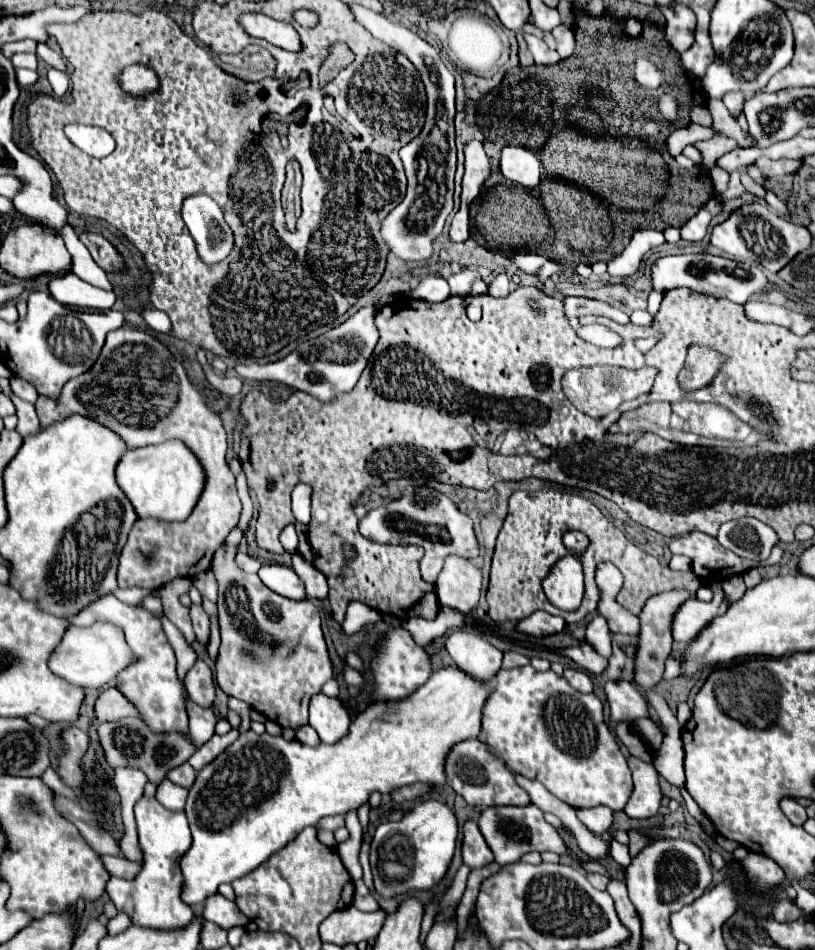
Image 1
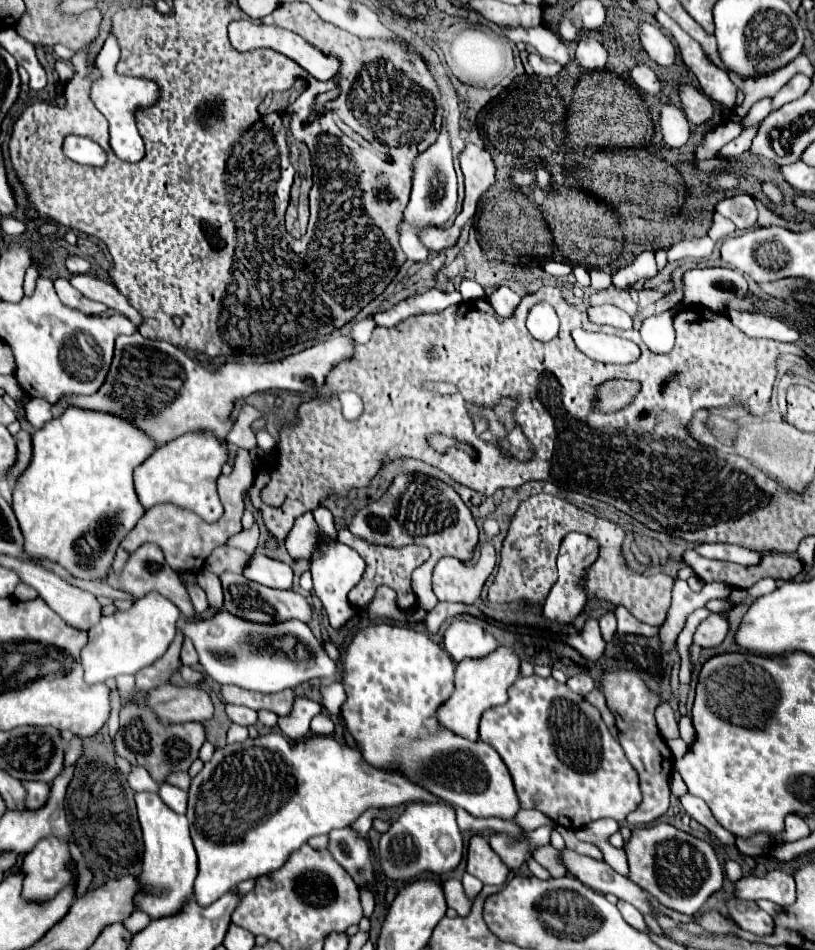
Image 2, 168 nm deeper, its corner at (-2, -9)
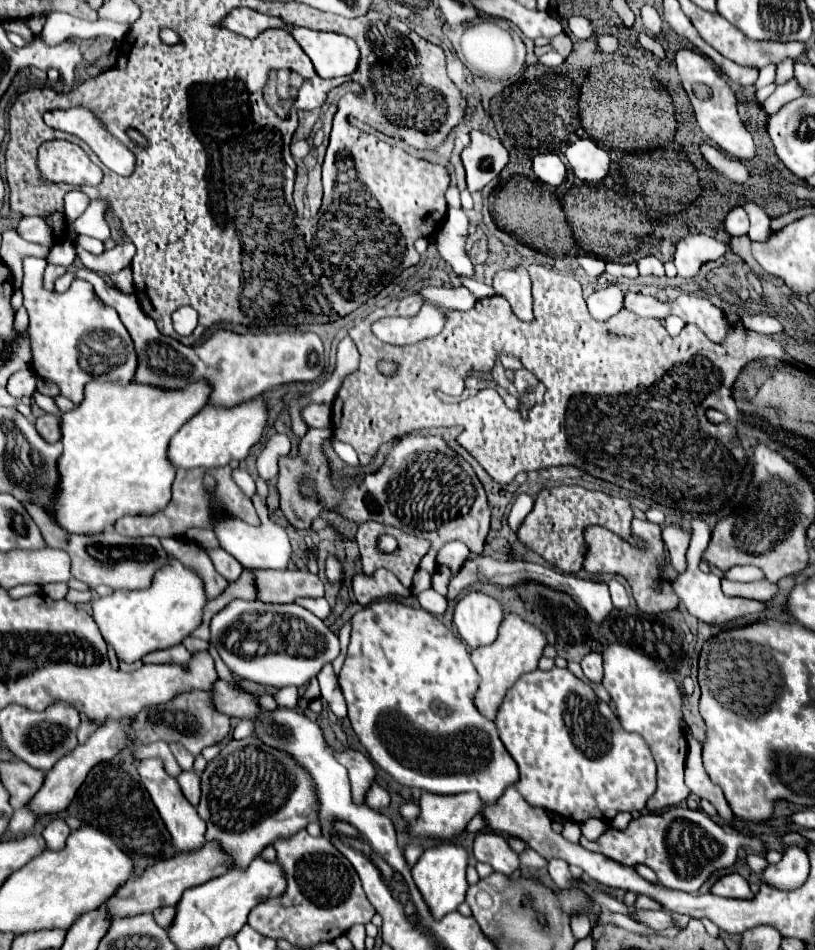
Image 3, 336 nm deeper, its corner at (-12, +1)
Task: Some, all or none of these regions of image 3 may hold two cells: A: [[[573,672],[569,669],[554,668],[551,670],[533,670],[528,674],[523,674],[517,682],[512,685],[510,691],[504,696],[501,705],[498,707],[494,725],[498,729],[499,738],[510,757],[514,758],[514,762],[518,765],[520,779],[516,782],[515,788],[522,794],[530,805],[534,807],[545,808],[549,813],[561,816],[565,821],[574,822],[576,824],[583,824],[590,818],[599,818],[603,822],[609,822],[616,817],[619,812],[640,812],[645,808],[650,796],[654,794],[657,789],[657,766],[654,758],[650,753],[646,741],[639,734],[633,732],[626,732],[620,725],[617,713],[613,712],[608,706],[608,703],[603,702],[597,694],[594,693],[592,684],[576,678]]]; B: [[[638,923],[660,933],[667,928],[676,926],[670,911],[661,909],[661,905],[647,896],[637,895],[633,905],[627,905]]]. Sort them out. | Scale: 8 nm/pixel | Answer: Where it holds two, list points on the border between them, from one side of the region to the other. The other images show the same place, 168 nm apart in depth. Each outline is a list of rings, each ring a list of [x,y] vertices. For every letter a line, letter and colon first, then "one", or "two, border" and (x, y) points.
A: one
B: two, border (632, 907), (647, 911), (660, 909)

